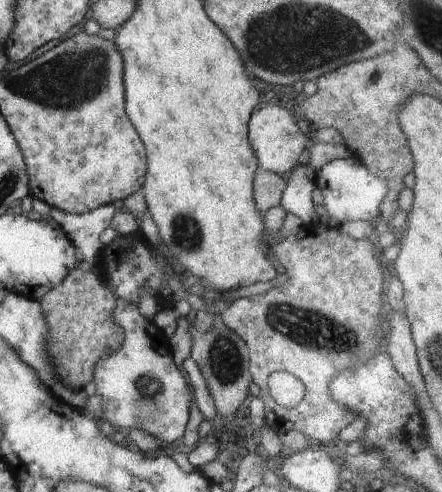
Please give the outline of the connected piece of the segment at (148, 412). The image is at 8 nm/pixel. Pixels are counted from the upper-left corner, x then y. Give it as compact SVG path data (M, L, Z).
M121 298L115 304L113 322L123 328L125 338L121 348L101 358L93 370L96 392L102 399L103 420L110 421L115 430L143 429L171 446L171 442L183 436L189 420L190 384L175 365L162 330L143 318L138 305Z

